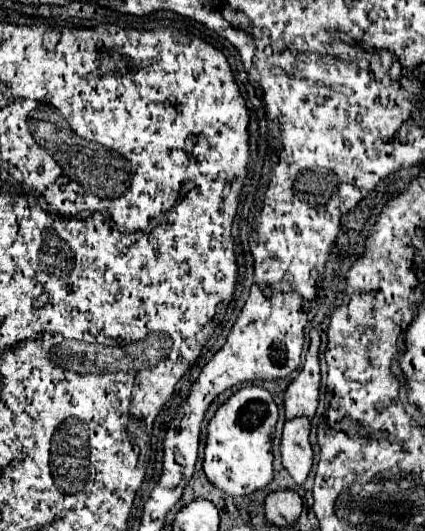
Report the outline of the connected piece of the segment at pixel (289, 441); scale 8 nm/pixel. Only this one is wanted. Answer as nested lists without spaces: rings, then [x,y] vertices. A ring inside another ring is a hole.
[[[309,418],[287,420],[281,434],[281,460],[283,468],[297,484],[303,484],[311,470],[313,450],[309,442]]]

